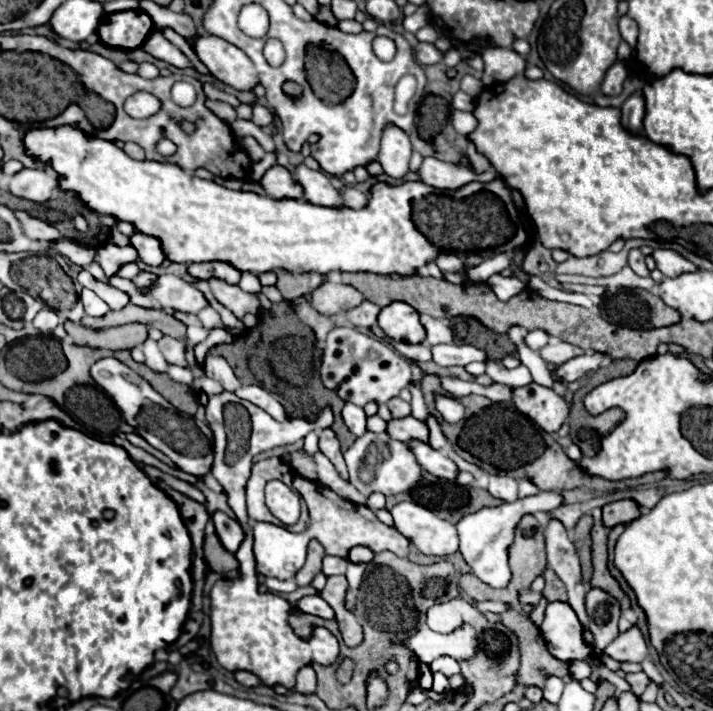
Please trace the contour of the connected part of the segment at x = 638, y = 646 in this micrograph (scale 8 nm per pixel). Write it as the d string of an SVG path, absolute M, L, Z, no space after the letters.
M633 626L627 632L619 634L617 640L605 648L605 654L617 662L643 662L647 656L647 642L641 636L639 628Z

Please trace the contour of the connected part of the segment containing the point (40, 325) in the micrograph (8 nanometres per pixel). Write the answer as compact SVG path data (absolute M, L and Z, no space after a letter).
M43 308L43 310L35 316L35 320L33 320L33 326L35 326L39 332L51 332L57 324L59 324L59 316L57 316L53 310L49 310L49 308Z

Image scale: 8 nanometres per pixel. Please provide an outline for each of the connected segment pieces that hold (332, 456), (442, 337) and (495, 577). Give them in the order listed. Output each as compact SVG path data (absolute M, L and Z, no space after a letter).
M325 428L325 430L319 430L317 436L319 436L319 450L333 462L335 470L339 472L339 476L347 480L349 476L347 476L345 460L343 460L343 454L341 454L341 450L339 450L339 442L337 442L335 434L333 434L329 428Z
M421 316L421 324L425 326L425 344L449 344L453 342L453 332L451 328L437 318L431 316Z
M541 492L537 496L519 498L509 504L503 502L497 508L481 508L479 512L463 516L457 522L457 532L459 532L459 540L461 540L459 552L463 554L465 562L471 566L473 574L493 588L505 588L511 580L511 572L509 572L509 564L507 564L507 548L513 542L513 530L517 526L517 520L521 520L521 516L525 516L525 514L549 512L549 510L561 506L561 502L563 502L563 498L557 492Z

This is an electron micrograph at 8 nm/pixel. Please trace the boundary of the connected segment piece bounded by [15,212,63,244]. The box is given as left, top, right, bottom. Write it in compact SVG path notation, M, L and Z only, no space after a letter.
M15 212L15 216L21 220L23 228L25 228L25 234L37 242L37 244L51 244L51 242L61 242L63 236L59 234L59 230L49 224L49 222L43 222L43 220L37 220L25 212Z

